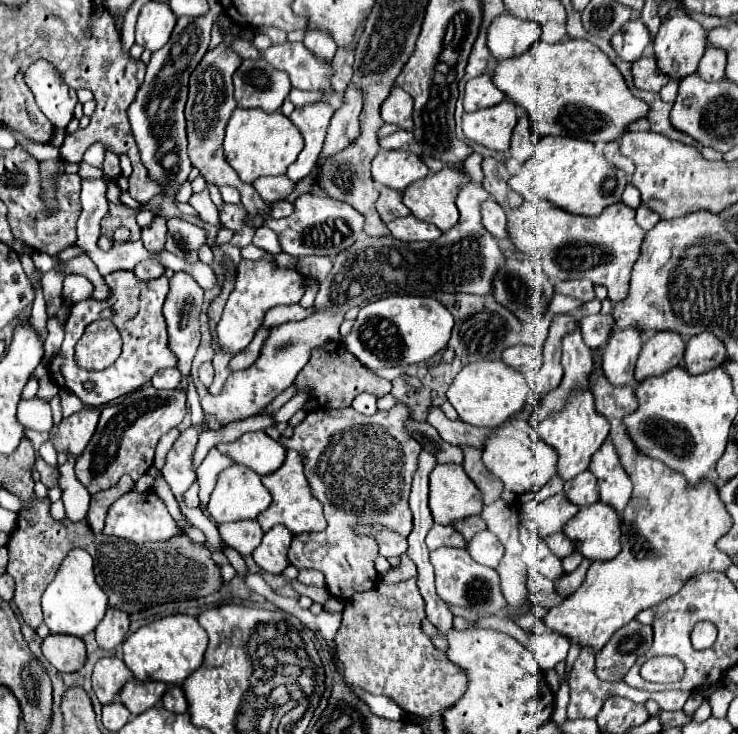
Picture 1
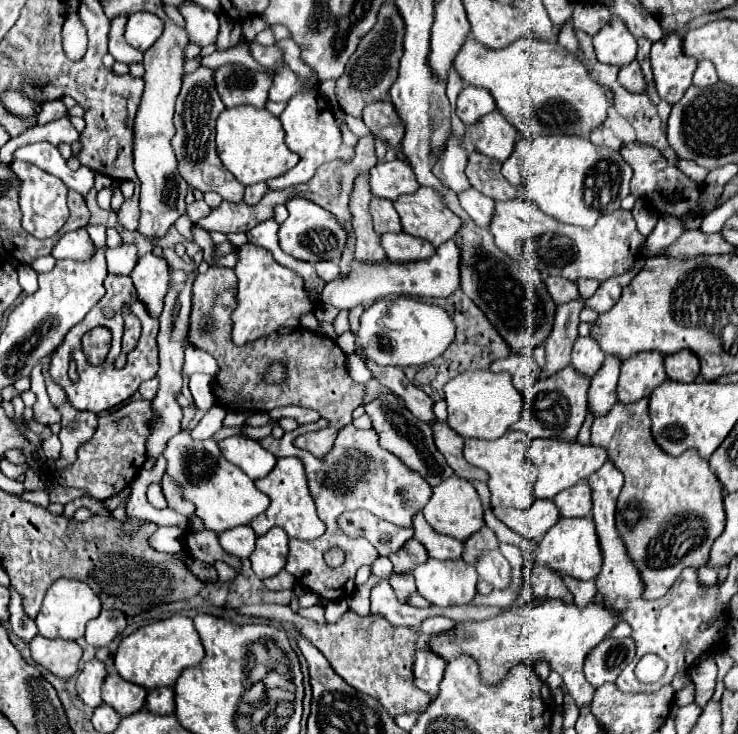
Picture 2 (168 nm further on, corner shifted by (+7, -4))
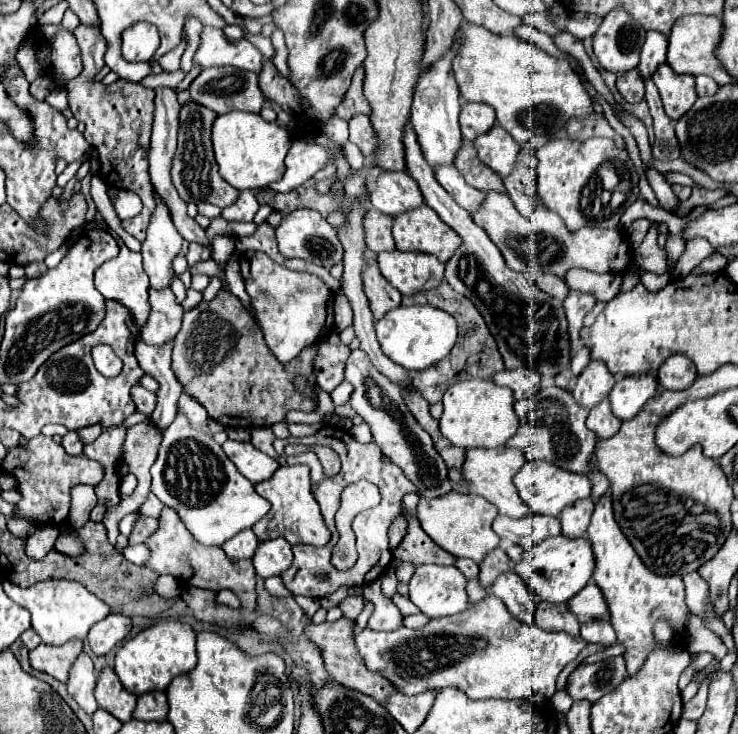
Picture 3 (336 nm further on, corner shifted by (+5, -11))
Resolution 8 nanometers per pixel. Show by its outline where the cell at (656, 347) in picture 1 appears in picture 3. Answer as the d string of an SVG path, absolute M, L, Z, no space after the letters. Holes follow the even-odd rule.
M637 373L619 377L611 389L611 409L621 421L627 421L639 413L639 409L657 393L659 381L651 373Z

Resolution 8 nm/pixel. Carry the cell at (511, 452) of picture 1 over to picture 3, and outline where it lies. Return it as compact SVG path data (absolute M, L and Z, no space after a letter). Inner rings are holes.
M495 447L495 449L467 449L465 463L463 463L463 477L467 485L455 485L455 491L459 493L477 493L485 497L489 503L493 503L499 509L499 515L507 515L511 519L521 519L529 515L529 507L521 501L517 487L513 485L513 477L523 467L525 455L519 449L513 447Z

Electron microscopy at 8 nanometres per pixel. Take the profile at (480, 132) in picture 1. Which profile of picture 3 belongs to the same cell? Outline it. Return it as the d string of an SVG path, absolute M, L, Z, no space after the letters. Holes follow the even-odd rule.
M495 125L487 133L479 135L473 141L473 147L477 149L479 159L487 167L491 167L495 173L499 173L501 177L507 177L513 171L513 165L515 165L515 159L519 153L519 145L503 127Z

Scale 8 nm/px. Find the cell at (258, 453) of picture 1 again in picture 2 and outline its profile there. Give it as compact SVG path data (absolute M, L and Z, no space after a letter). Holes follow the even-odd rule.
M243 434L221 440L219 448L223 456L235 466L239 466L251 480L263 478L267 472L271 472L271 468L277 462L277 458L271 452L267 452L257 440L251 440Z

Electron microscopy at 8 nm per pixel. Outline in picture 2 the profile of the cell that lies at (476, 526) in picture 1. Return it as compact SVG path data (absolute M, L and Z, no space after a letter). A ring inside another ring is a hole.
M485 526L481 532L477 532L475 536L471 536L471 538L465 542L463 560L475 566L475 558L479 558L479 552L487 552L487 550L497 548L497 546L499 546L499 542L497 542L495 532Z

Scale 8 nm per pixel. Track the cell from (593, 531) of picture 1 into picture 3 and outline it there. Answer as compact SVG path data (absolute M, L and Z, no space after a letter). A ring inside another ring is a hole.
M565 535L549 537L537 543L537 547L525 551L519 565L515 565L515 573L525 579L529 591L533 591L539 599L551 603L567 603L571 597L575 597L591 581L593 571L595 555L591 543L585 537L569 539Z

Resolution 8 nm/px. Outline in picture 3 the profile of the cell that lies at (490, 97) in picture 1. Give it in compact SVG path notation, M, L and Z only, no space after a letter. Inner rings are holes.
M465 103L461 107L459 125L461 125L461 133L465 141L473 141L477 135L489 131L493 123L495 123L493 107L485 103Z

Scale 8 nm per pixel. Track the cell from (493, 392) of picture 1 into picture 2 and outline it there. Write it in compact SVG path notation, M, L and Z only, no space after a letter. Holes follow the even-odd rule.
M473 370L473 372L463 372L457 378L449 380L443 386L445 392L445 402L447 402L447 422L449 426L463 438L483 438L483 440L495 440L503 436L515 420L521 416L521 394L515 390L511 376L507 372L489 372L489 370Z

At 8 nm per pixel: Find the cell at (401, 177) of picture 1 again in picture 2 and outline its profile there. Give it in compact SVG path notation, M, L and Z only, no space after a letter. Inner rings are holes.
M405 160L379 162L369 172L369 188L373 196L397 200L401 194L411 194L419 188L413 168Z

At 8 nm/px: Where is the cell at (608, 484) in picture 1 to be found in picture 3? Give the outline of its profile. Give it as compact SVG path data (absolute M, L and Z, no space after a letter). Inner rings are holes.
M603 495L595 503L595 511L587 529L587 539L593 545L593 553L597 559L597 567L593 573L593 579L597 587L601 589L609 613L611 613L611 625L617 633L617 641L625 645L625 661L627 661L627 673L635 675L647 655L655 649L667 649L667 651L679 651L683 649L685 641L685 631L689 627L689 617L691 611L685 605L685 585L683 579L673 575L673 577L661 577L651 573L631 547L631 543L625 539L621 533L615 517L613 517L613 507L611 507L611 497ZM665 619L671 629L673 629L673 639L667 645L659 645L653 627L657 621Z

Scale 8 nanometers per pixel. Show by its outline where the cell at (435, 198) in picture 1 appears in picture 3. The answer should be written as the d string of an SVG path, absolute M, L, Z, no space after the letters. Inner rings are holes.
M427 205L395 217L393 239L401 251L423 251L447 263L461 245L461 237Z

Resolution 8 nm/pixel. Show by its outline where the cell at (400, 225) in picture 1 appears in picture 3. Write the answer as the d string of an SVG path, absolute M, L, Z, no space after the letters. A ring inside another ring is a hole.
M381 251L377 255L383 277L403 295L429 291L443 281L443 263L429 253Z

